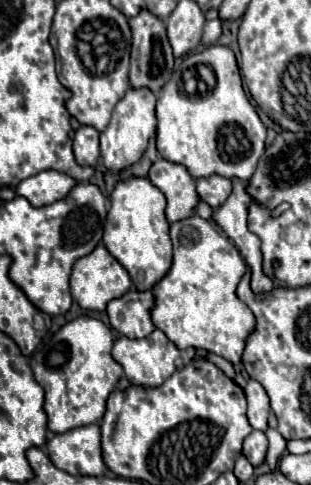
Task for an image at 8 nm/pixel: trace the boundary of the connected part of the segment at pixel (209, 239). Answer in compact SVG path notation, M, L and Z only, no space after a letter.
M201 216L173 222L171 242L173 264L153 286L153 324L163 330L177 348L203 348L233 364L239 362L243 354L243 336L247 336L247 328L251 328L251 310L235 296L235 288L247 270L239 250L219 228Z

